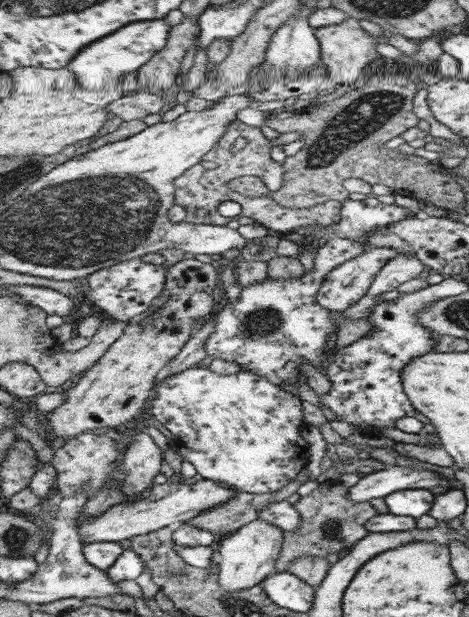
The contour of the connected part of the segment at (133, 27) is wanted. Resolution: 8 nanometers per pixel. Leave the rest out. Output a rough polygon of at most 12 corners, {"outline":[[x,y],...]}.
{"outline":[[166,18],[130,23],[81,50],[78,89],[139,74],[167,47]]}

